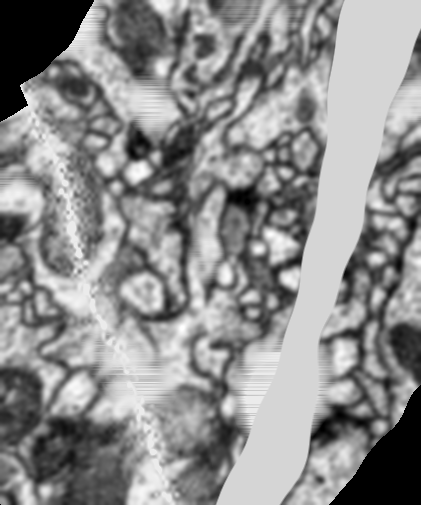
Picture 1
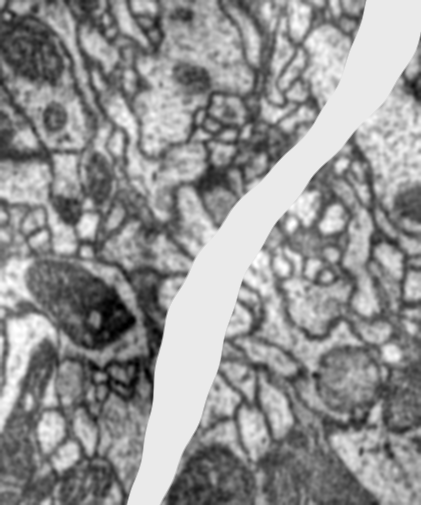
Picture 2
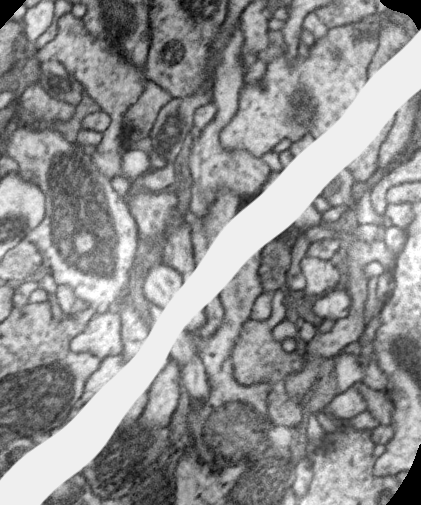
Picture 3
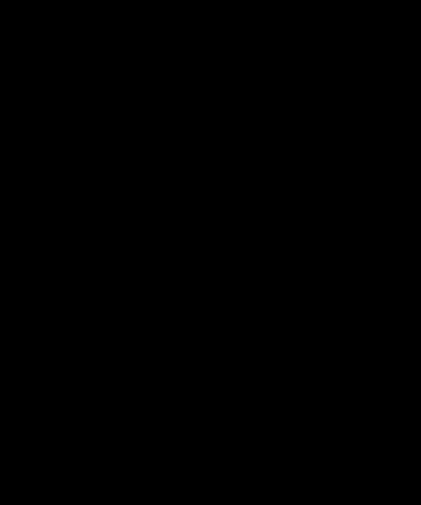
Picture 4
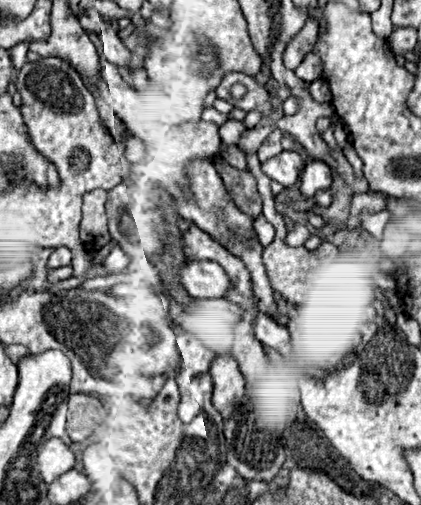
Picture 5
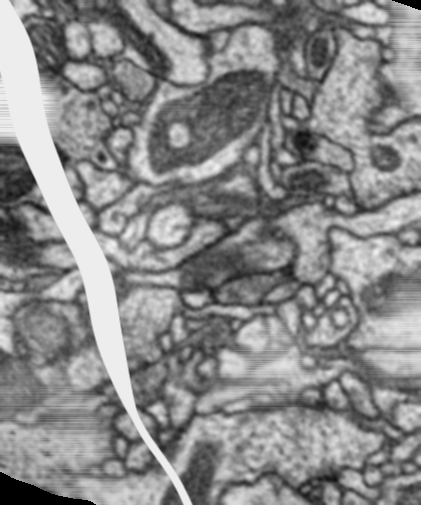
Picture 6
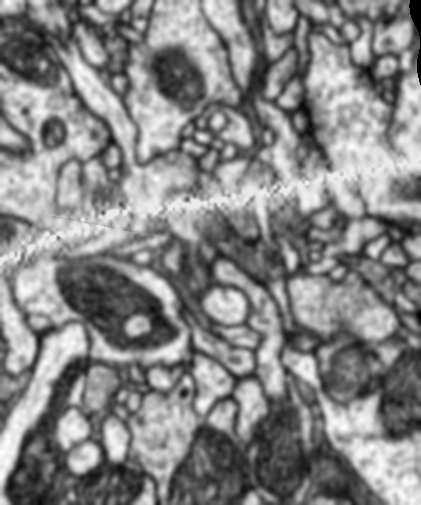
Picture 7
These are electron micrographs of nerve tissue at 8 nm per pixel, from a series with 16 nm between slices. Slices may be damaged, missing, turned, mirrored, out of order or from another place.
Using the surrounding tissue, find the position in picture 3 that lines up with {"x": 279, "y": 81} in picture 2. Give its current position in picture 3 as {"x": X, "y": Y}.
{"x": 392, "y": 190}

